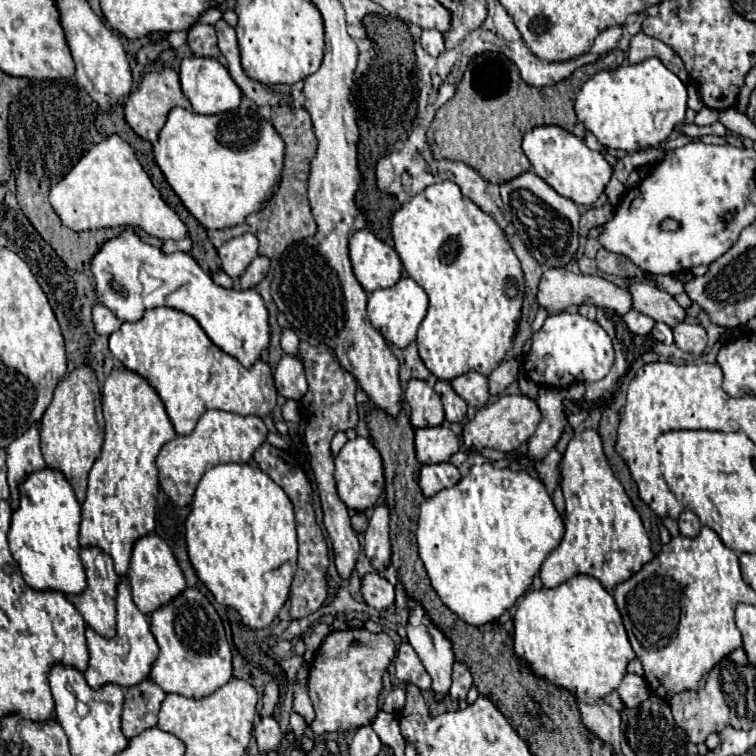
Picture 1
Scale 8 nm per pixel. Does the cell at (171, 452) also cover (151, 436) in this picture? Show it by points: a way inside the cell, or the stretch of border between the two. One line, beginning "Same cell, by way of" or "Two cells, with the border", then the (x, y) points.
Two cells, with the border (162, 491), (159, 484), (156, 459), (162, 447), (172, 441), (172, 439), (175, 439), (177, 435)

